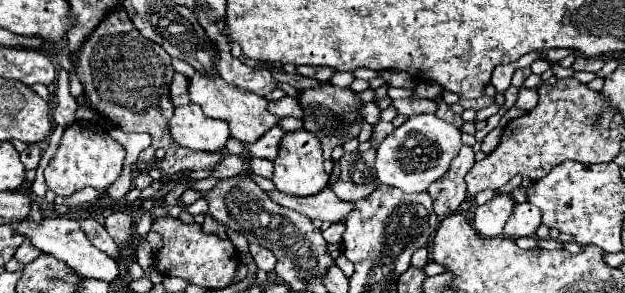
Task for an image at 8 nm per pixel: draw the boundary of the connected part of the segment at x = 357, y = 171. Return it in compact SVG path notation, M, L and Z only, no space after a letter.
M371 147L365 153L347 153L339 159L339 177L329 181L327 187L343 201L359 201L371 195L379 181L375 179L375 149Z

